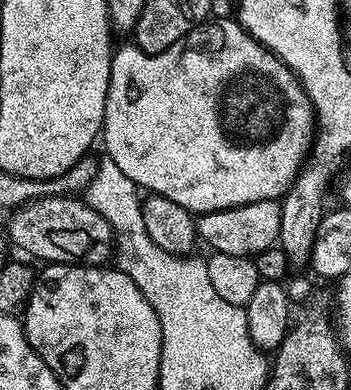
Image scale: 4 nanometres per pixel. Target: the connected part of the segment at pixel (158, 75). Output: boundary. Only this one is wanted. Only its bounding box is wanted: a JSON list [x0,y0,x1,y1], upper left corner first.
[102,17,314,216]

